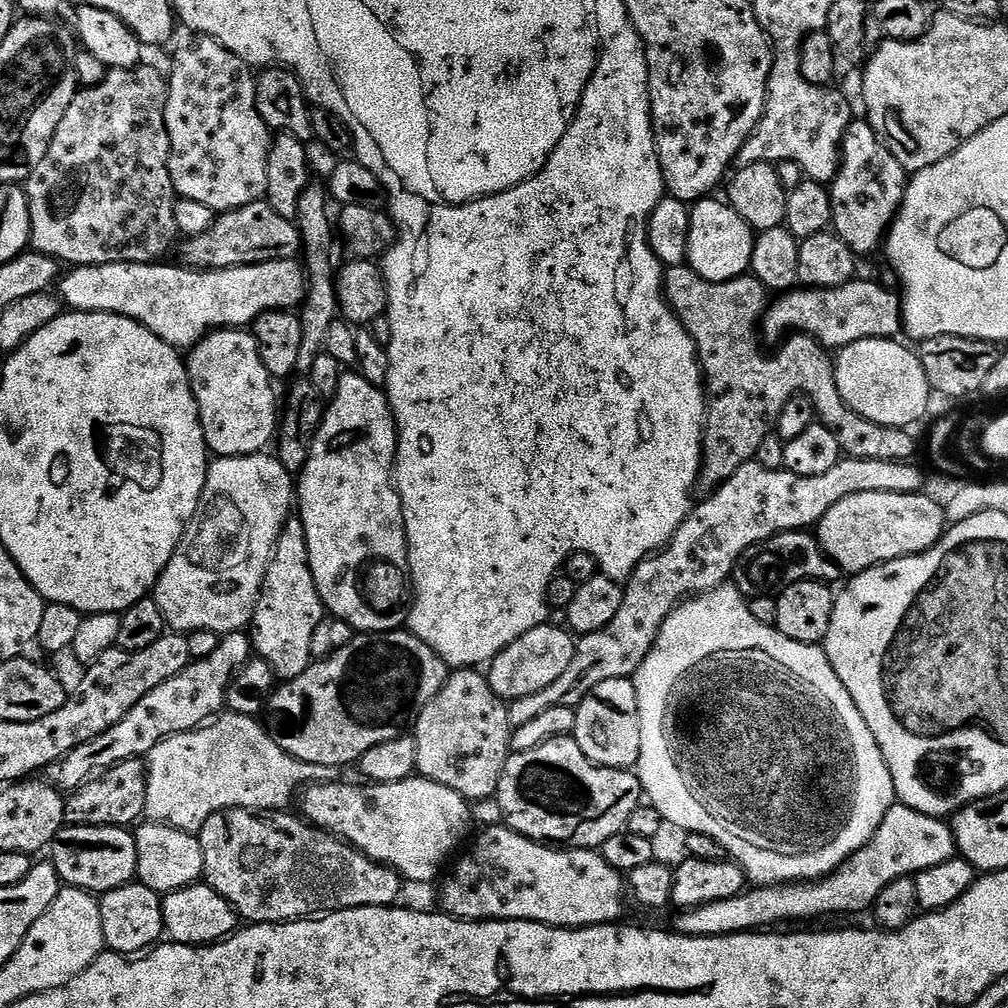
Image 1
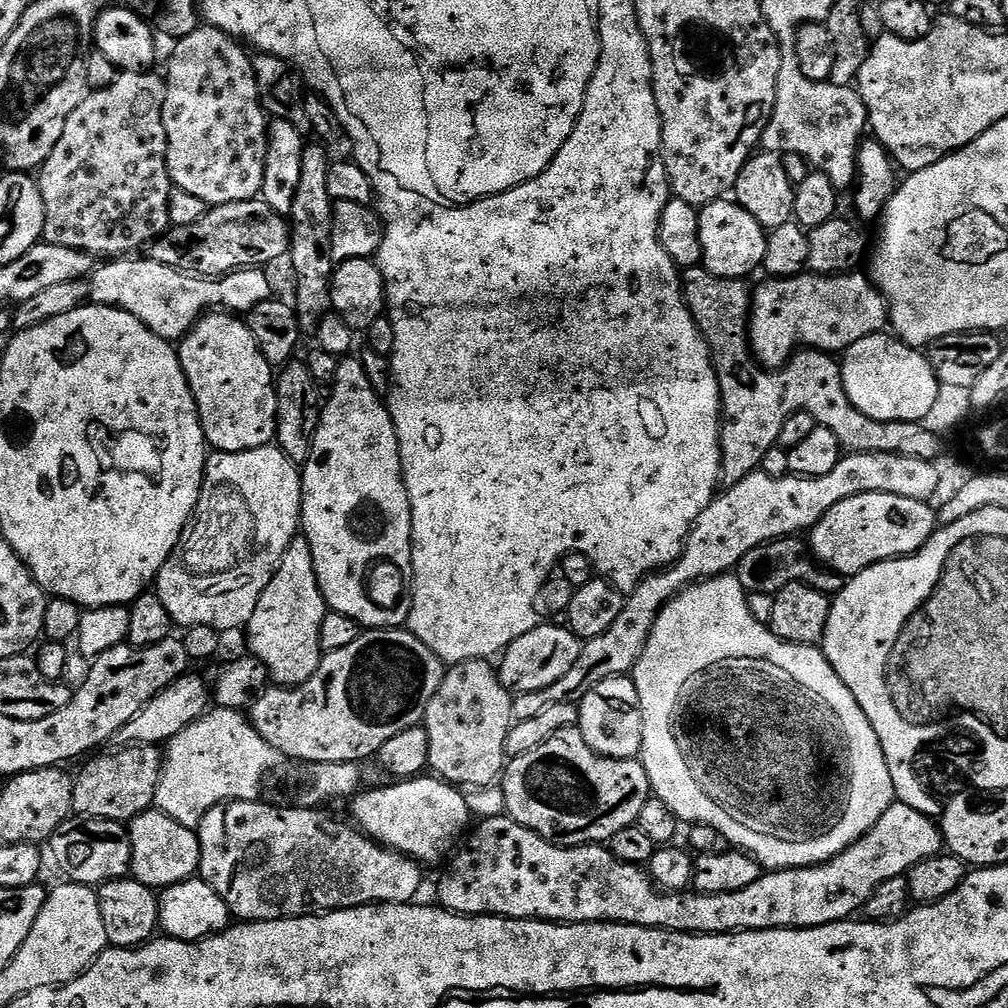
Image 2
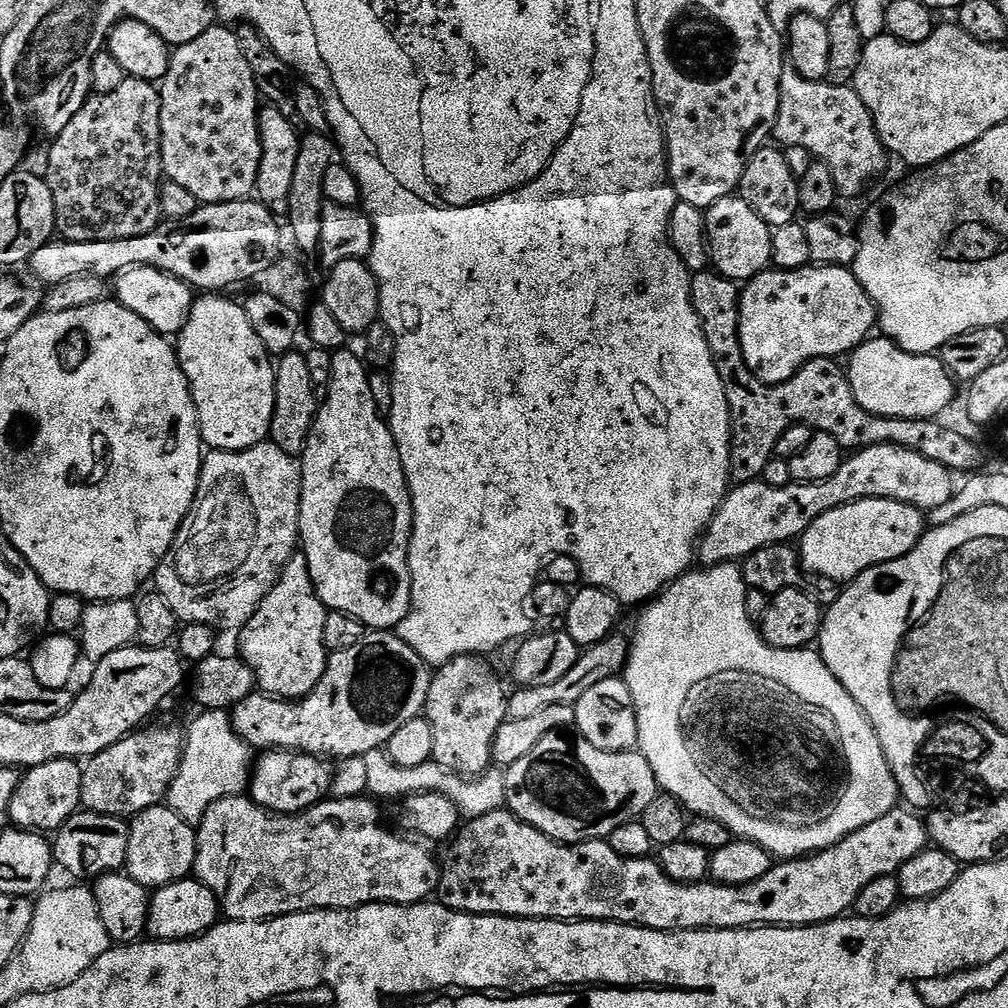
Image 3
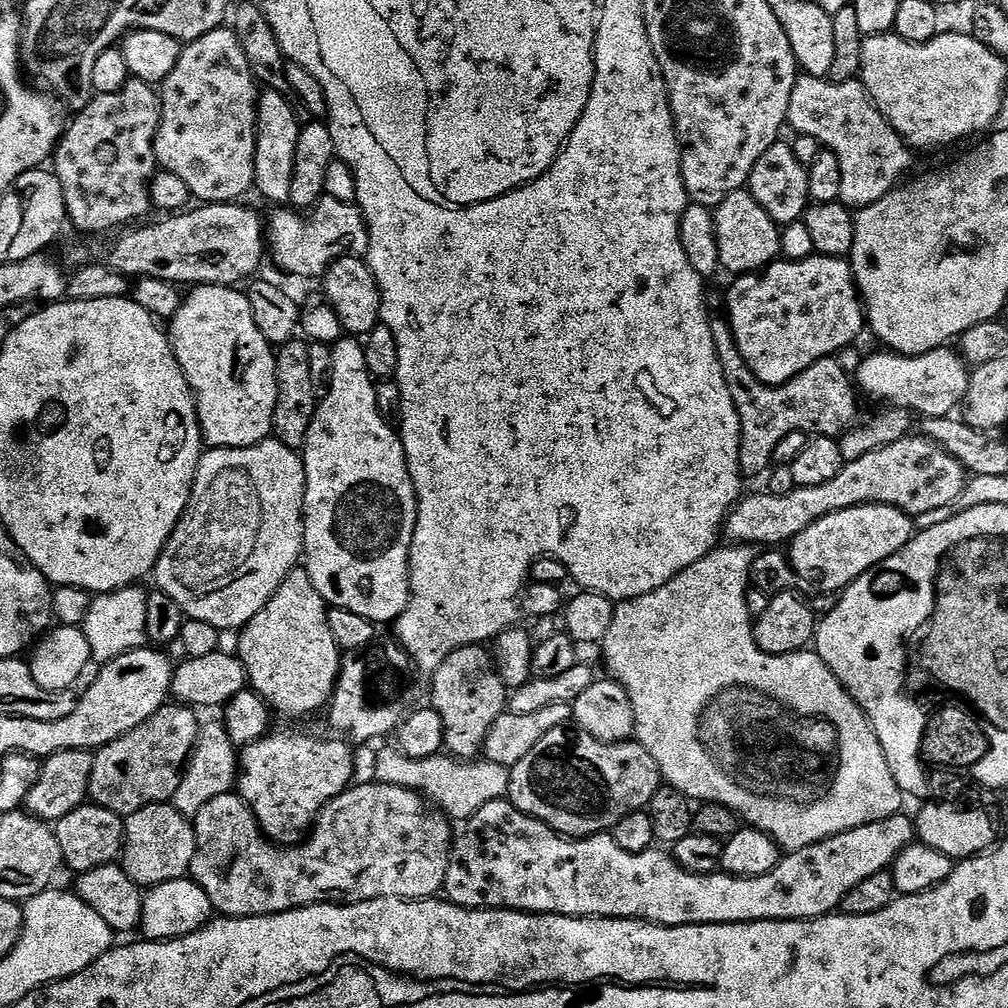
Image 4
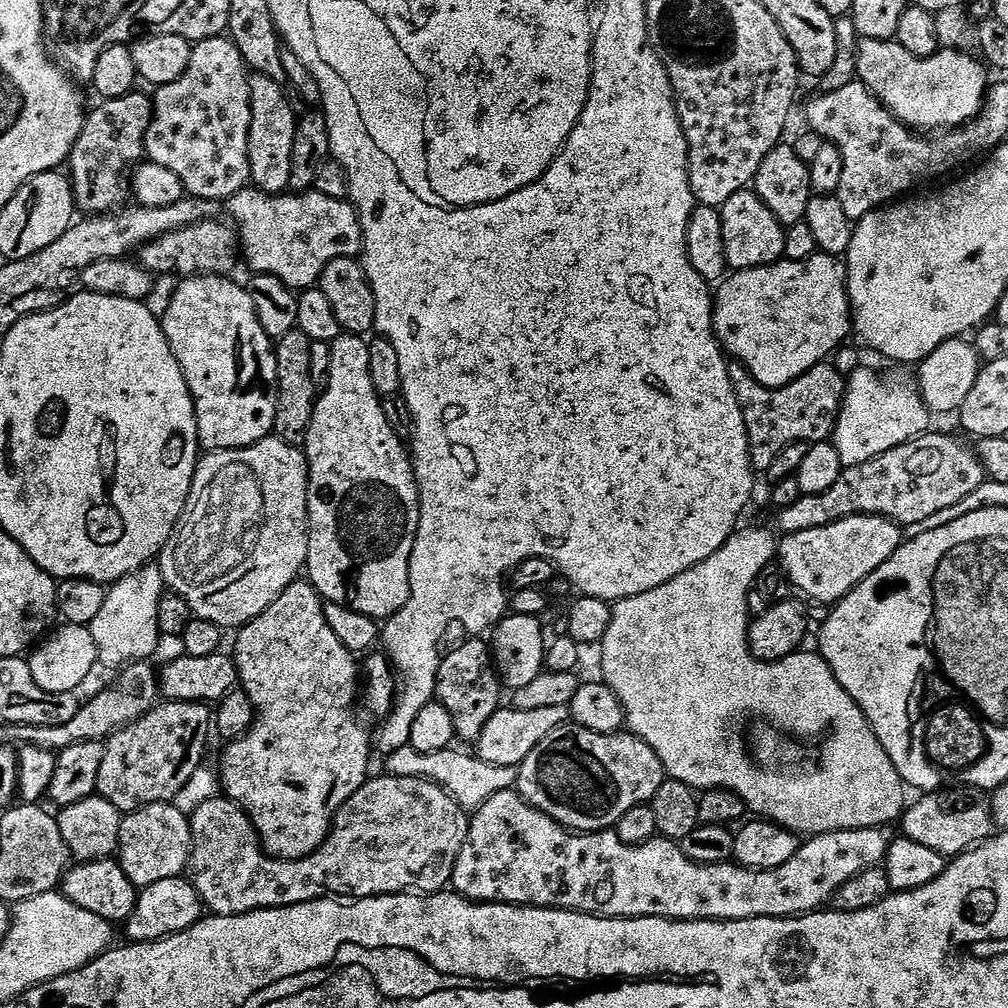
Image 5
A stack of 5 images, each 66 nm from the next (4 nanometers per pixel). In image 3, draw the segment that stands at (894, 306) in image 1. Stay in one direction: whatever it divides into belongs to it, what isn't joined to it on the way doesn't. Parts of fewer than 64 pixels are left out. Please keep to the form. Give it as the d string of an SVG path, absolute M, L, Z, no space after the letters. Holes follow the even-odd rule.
M809 266L798 270L776 268L759 272L753 280L743 285L740 294L740 345L748 369L763 384L781 384L802 366L818 358L840 358L855 352L859 344L873 335L877 327L876 307L871 298L862 290L862 282L852 273L851 268L838 266Z

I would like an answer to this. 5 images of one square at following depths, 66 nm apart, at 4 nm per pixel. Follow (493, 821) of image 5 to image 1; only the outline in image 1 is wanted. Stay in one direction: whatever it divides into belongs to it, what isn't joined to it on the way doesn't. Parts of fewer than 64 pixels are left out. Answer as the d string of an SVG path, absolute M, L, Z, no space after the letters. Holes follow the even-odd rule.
M899 802L886 810L886 818L882 818L882 826L874 830L870 842L862 846L848 861L840 865L835 872L825 876L823 880L815 882L801 882L798 884L782 884L774 888L763 886L745 890L734 898L726 898L722 902L710 902L706 906L690 908L679 913L674 924L675 931L681 936L733 936L736 932L750 932L764 930L769 926L780 926L783 920L816 920L819 916L840 916L843 912L867 913L872 907L874 898L890 882L903 876L915 877L917 872L926 870L930 866L942 866L942 862L953 859L957 855L956 839L952 833L951 823L938 816L927 816L910 806ZM488 826L476 836L476 841L472 845L469 843L463 849L464 857L451 865L452 873L448 877L443 877L444 885L438 888L438 904L449 916L455 916L457 920L529 920L535 924L549 924L551 928L593 928L596 924L615 924L621 919L624 912L624 892L626 896L626 880L610 862L606 862L600 857L599 851L587 848L561 848L559 846L549 846L539 844L522 834L518 834L513 828L507 826Z

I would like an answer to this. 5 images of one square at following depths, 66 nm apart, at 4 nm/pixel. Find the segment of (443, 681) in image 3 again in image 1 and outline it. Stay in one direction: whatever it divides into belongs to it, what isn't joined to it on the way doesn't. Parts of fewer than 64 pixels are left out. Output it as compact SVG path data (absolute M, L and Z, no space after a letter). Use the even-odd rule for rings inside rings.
M476 668L449 671L442 690L416 716L416 772L448 786L469 802L491 800L498 790L502 770L512 746L508 704L490 686L487 675Z

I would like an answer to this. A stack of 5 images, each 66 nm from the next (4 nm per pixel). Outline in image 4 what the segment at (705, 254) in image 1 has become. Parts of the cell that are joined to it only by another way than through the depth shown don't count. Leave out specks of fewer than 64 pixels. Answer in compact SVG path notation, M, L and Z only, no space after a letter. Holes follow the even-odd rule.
M747 190L730 194L714 209L716 218L716 237L718 238L718 258L720 267L726 273L743 274L758 272L773 263L780 256L781 225L776 224L758 206L758 202Z

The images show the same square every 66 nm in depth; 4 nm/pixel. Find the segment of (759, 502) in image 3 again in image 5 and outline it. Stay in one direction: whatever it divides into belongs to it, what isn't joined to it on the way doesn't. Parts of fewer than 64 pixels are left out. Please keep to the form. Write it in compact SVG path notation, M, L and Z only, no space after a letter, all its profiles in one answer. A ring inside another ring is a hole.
M929 430L904 445L886 451L872 461L863 462L853 468L845 468L838 482L834 482L834 486L830 486L826 494L801 496L798 502L794 502L794 506L779 509L779 531L787 534L814 530L818 526L830 526L847 516L884 516L901 526L923 522L925 518L938 514L938 510L946 510L946 506L954 506L954 502L962 502L962 498L974 494L974 490L978 490L978 486L983 484L985 479L984 467L971 447L967 448L962 441L955 440L952 436L943 436L936 430Z

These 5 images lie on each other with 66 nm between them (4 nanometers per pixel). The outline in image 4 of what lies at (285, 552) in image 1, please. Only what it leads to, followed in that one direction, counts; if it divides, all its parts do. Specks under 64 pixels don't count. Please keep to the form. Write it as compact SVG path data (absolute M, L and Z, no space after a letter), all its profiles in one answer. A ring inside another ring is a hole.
M298 566L288 575L286 582L278 586L274 598L270 598L270 602L266 602L266 606L258 610L258 614L254 614L254 618L239 633L238 655L248 672L251 691L258 693L273 713L281 712L292 720L300 720L320 707L321 711L336 691L342 653L334 642L334 634L330 634L328 609L329 605L325 604L322 594L314 590L314 582L310 582L307 568Z

